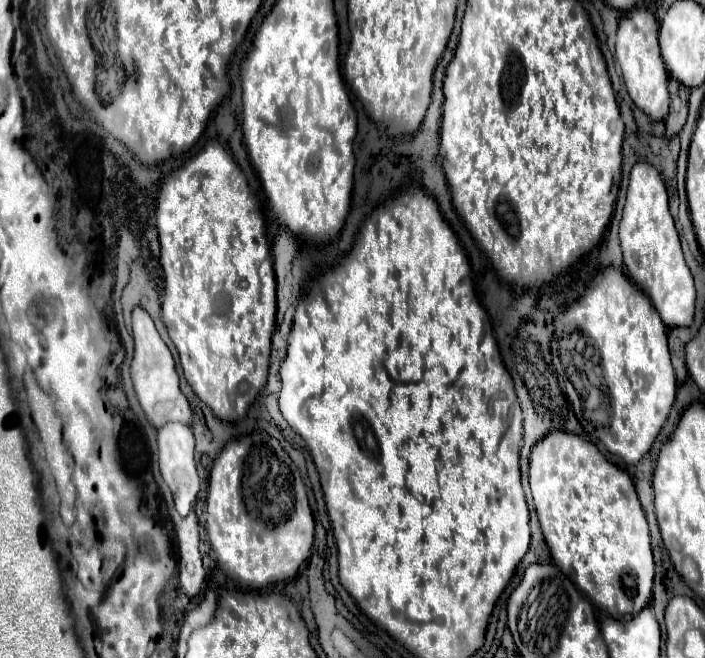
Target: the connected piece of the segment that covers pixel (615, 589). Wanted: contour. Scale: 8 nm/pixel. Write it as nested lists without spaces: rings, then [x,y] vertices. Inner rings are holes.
[[[552,431],[540,439],[530,455],[530,491],[534,497],[536,513],[544,539],[550,547],[552,561],[572,577],[578,589],[606,613],[618,621],[630,621],[636,617],[652,597],[654,559],[650,549],[650,533],[644,511],[640,507],[634,483],[630,475],[614,465],[598,451],[590,441],[582,441],[574,433]],[[596,591],[604,591],[600,603],[596,603]]]

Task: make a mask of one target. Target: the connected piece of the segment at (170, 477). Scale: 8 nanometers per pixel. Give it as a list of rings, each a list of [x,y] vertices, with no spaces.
[[[170,421],[166,425],[162,425],[158,429],[158,449],[160,449],[160,473],[166,481],[166,485],[170,487],[172,495],[174,495],[174,503],[176,509],[182,517],[188,515],[188,511],[192,509],[198,491],[200,491],[200,477],[196,471],[196,463],[194,463],[194,447],[196,447],[196,439],[194,433],[190,429],[190,425],[182,425],[176,421]]]

